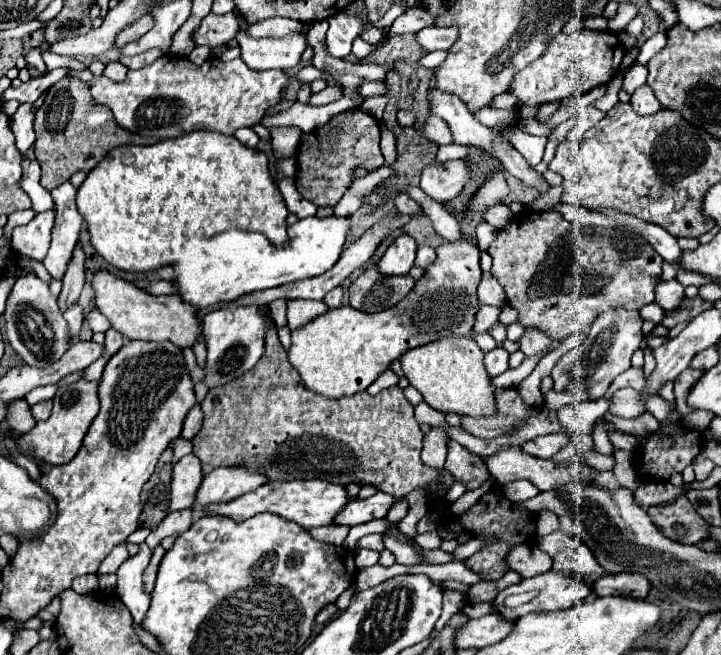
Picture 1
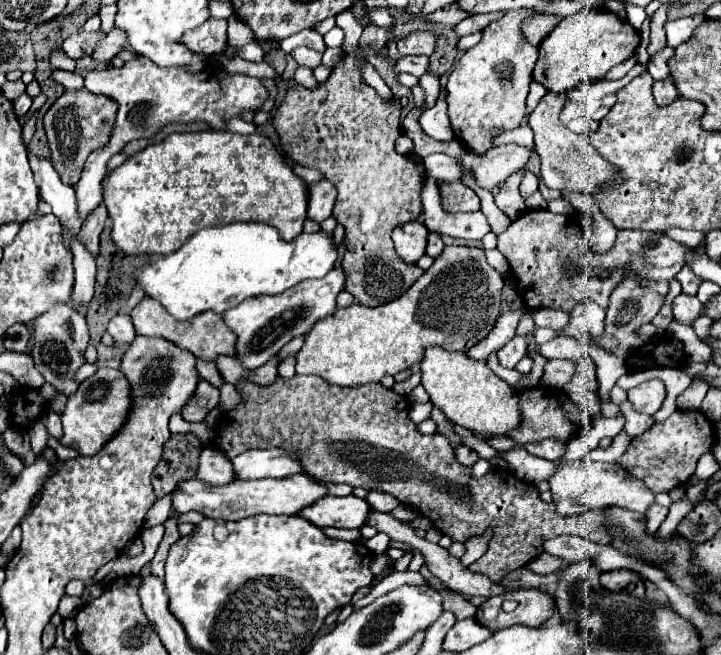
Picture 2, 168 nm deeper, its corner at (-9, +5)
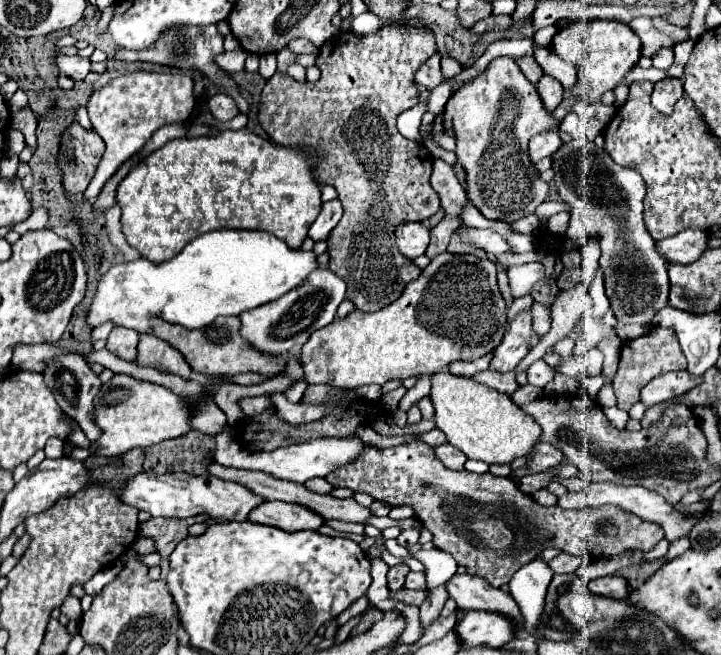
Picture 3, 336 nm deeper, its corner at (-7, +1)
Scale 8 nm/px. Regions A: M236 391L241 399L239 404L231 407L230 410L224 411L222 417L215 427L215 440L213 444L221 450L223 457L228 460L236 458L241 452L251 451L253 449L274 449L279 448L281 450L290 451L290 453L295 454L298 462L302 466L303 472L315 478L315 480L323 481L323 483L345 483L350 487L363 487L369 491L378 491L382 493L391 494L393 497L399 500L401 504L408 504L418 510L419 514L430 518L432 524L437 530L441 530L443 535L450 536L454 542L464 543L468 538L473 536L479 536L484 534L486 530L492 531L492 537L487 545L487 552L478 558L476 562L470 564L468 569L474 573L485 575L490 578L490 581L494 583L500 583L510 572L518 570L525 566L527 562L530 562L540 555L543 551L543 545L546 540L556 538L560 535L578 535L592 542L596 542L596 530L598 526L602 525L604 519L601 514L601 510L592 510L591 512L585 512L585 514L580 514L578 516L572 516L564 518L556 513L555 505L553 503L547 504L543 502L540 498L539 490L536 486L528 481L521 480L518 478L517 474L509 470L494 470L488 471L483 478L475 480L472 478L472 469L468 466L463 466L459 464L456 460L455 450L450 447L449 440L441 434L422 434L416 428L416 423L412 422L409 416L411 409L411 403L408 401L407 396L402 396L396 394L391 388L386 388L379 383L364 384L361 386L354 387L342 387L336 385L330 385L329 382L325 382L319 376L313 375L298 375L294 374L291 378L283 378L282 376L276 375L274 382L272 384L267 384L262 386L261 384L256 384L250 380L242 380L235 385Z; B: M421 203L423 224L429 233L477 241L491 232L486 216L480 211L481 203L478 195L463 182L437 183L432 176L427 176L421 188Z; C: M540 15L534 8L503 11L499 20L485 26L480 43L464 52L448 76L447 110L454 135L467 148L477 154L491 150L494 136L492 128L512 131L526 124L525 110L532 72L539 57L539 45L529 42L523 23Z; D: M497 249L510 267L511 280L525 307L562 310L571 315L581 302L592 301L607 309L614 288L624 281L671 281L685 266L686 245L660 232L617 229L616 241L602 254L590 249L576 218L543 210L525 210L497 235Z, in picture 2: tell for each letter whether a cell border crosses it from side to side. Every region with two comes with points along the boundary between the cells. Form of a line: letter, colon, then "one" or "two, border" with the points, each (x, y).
A: one
B: two, border (438, 183), (437, 187), (441, 204), (447, 210), (479, 211)
C: one
D: one

